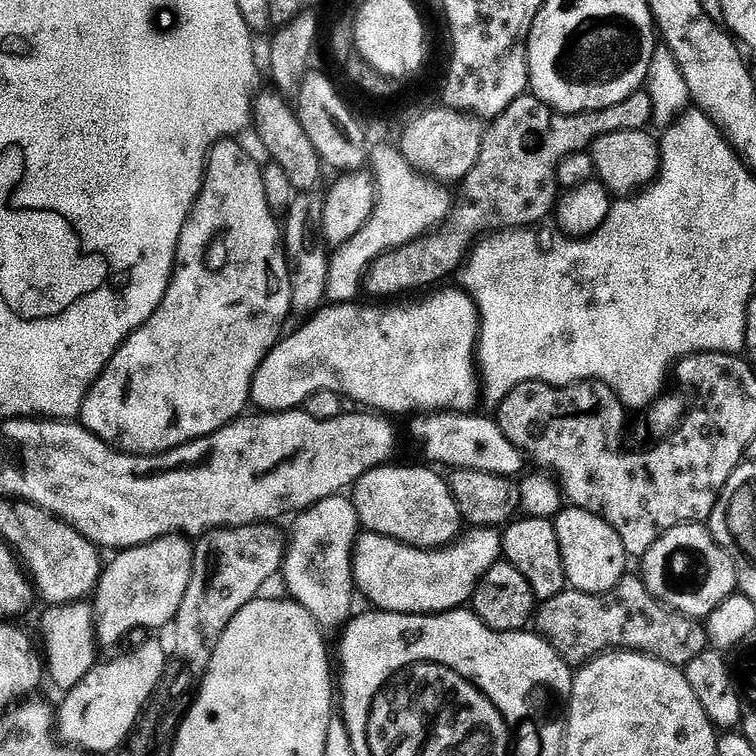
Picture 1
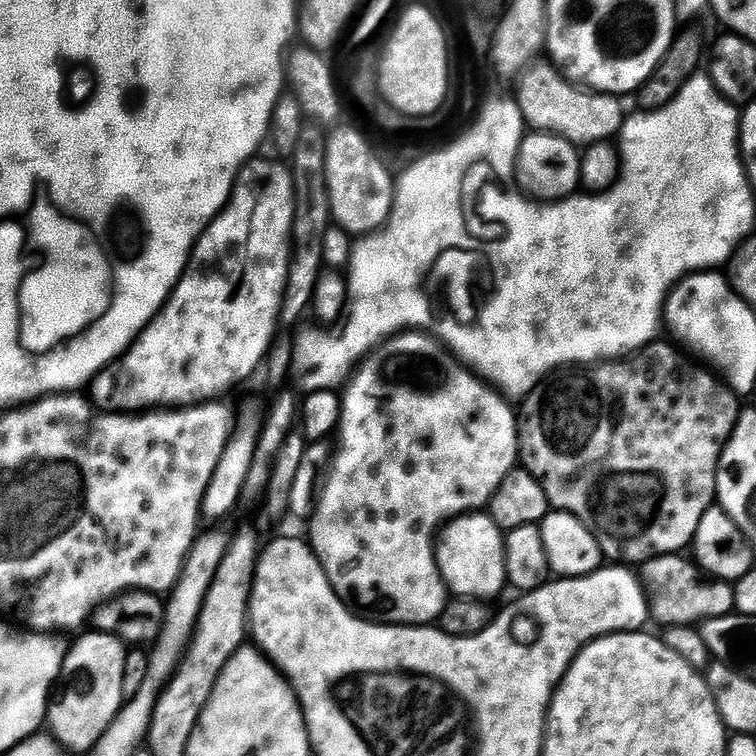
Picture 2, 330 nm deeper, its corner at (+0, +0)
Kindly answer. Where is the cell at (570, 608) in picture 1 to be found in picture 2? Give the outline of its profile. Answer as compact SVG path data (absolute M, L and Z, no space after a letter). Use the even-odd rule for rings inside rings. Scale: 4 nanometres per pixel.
M653 342L647 344L645 348L641 348L639 352L635 353L631 358L617 358L614 360L606 360L603 362L597 362L589 364L587 366L577 367L575 370L560 370L555 374L544 377L541 380L540 385L535 388L530 395L525 396L522 403L518 408L518 423L520 426L520 459L519 463L530 474L534 474L534 478L538 478L538 482L542 486L542 490L546 490L546 498L549 505L555 511L569 512L574 518L578 518L578 522L582 522L582 526L586 526L586 530L590 530L590 534L594 534L594 538L598 542L598 546L604 551L605 557L609 561L619 562L624 566L637 566L636 564L644 564L647 560L652 560L645 566L644 572L642 571L642 583L644 591L648 593L648 606L650 609L650 616L653 621L657 620L660 626L667 626L673 628L674 626L686 626L691 624L693 626L703 625L705 620L713 620L719 616L731 616L736 612L736 590L735 587L729 581L718 580L715 578L709 578L691 559L688 560L656 560L659 556L668 556L671 552L680 552L684 547L691 545L696 538L696 531L698 530L698 522L702 522L702 514L706 514L706 510L710 510L714 506L714 497L716 494L716 467L720 464L720 455L724 453L724 445L727 444L728 439L732 437L732 431L734 426L738 422L742 411L741 401L738 399L735 392L720 379L719 376L713 374L707 367L701 366L699 363L693 362L679 347L671 348L668 344L660 344L661 342Z

